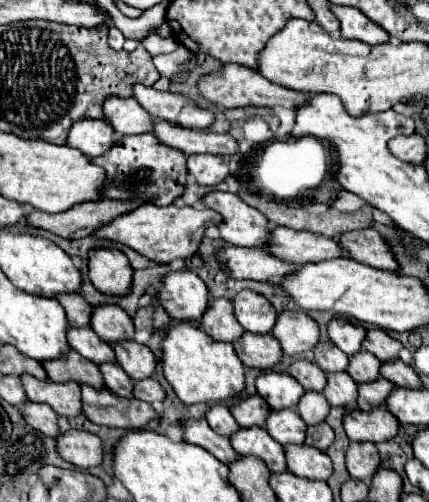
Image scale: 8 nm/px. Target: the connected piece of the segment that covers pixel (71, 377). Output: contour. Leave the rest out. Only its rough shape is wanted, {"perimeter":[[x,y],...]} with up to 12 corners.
{"perimeter":[[74,349],[42,361],[48,379],[104,387],[98,365]]}

